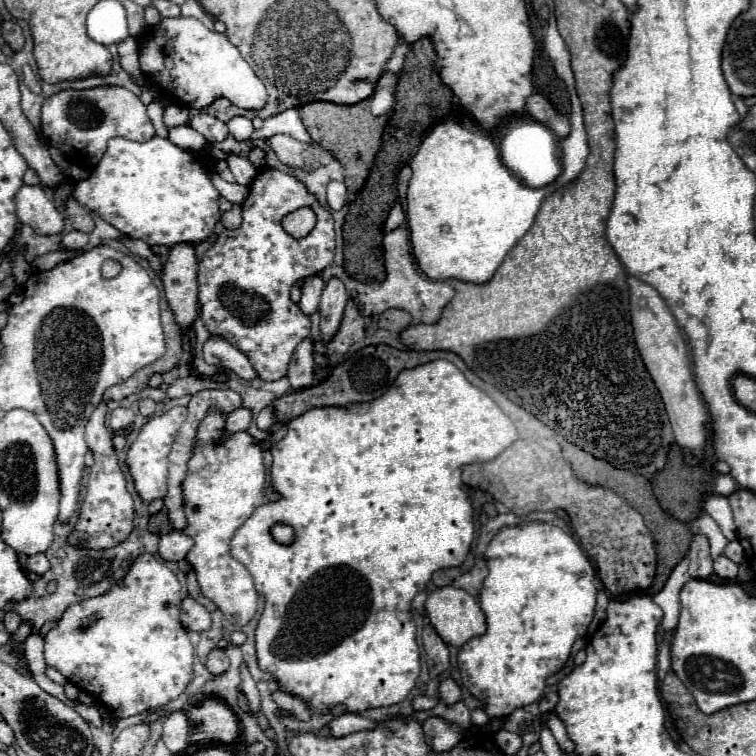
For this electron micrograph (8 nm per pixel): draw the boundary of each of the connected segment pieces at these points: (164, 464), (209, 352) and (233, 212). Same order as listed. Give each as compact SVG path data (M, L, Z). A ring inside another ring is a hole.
M172 408L168 412L164 412L162 416L154 416L150 418L138 438L132 442L130 450L128 450L128 456L126 456L126 464L130 468L130 474L134 478L134 486L140 494L140 498L144 502L152 502L156 498L164 498L166 496L166 476L168 476L168 452L172 448L172 442L174 442L174 436L178 432L178 428L182 426L184 422L184 410L186 408Z
M210 336L204 342L204 360L208 364L222 366L222 368L228 368L228 370L236 372L244 380L256 378L256 372L254 372L254 368L250 364L248 356L242 354L236 346L232 346L230 342L226 342L220 336Z
M234 204L228 212L222 214L222 224L226 228L238 228L240 222L242 222L242 208L238 204Z

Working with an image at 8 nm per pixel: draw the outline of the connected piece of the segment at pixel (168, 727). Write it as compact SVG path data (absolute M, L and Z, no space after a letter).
M174 710L164 718L162 740L172 754L182 754L188 748L188 720L182 710Z

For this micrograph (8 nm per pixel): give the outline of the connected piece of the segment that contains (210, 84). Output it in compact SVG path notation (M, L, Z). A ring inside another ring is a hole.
M162 18L158 26L146 28L142 32L140 66L158 88L162 88L162 80L168 80L170 84L162 90L162 98L184 108L202 110L218 98L228 98L236 106L256 110L262 108L268 98L264 84L228 36L208 30L198 18Z

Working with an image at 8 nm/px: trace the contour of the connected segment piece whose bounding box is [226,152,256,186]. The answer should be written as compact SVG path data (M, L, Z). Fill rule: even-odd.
M228 152L226 162L228 162L228 168L232 170L232 174L234 174L234 178L236 178L238 184L248 186L252 182L252 178L256 176L256 170L252 168L252 164L246 158L236 156L234 152Z

